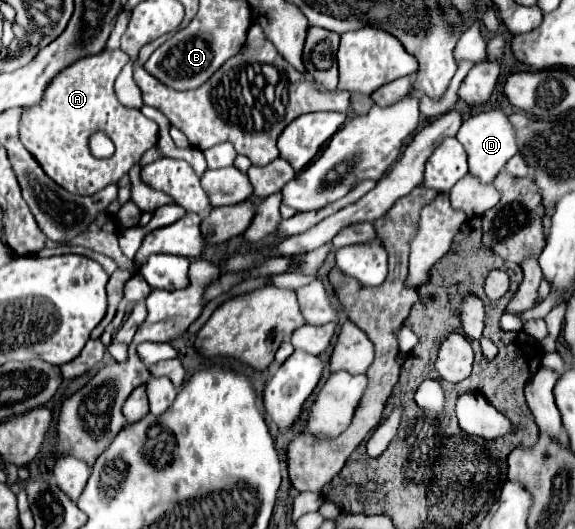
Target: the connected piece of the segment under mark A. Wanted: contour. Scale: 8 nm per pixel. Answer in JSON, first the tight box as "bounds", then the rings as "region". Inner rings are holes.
{"bounds":[19,50,157,196],"region":[[[103,50],[101,54],[82,58],[68,66],[51,82],[41,108],[27,108],[19,124],[23,146],[37,158],[45,174],[70,193],[89,196],[103,186],[117,182],[143,156],[145,150],[157,144],[157,124],[145,118],[139,110],[123,106],[113,90],[115,78],[127,64],[129,56],[123,50]],[[103,130],[115,142],[115,154],[97,160],[89,154],[87,140],[91,132]]]}

